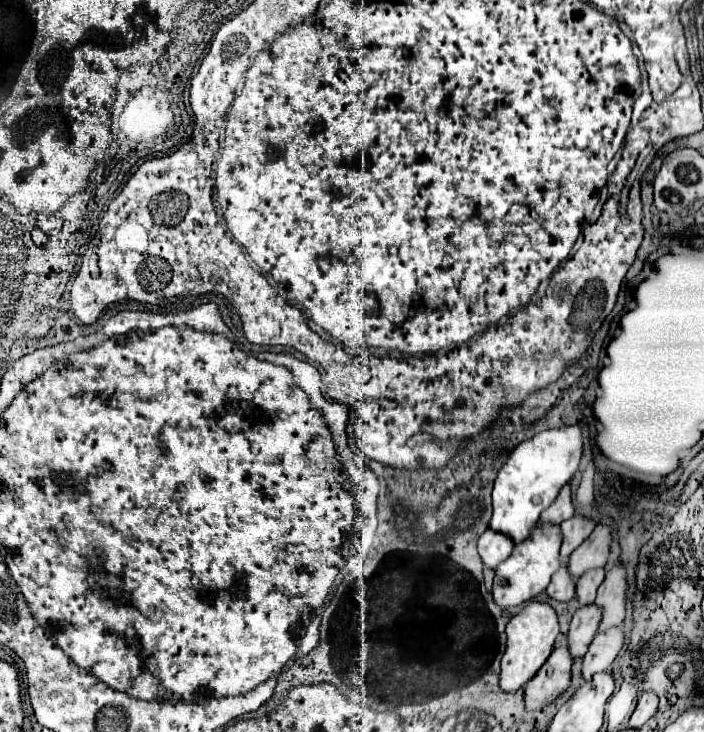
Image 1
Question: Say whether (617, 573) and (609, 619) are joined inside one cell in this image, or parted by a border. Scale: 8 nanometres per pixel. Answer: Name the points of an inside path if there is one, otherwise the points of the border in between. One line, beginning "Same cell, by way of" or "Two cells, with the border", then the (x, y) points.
Same cell, by way of (610, 596)

